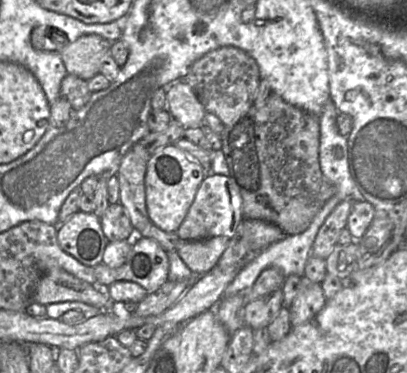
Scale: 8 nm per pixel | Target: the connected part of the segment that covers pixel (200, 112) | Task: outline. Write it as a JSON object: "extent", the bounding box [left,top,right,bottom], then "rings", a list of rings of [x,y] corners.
{"extent":[166,80,206,129],"rings":[[[183,80],[170,84],[166,90],[167,110],[173,120],[184,129],[195,128],[202,123],[206,111],[194,90]]]}

